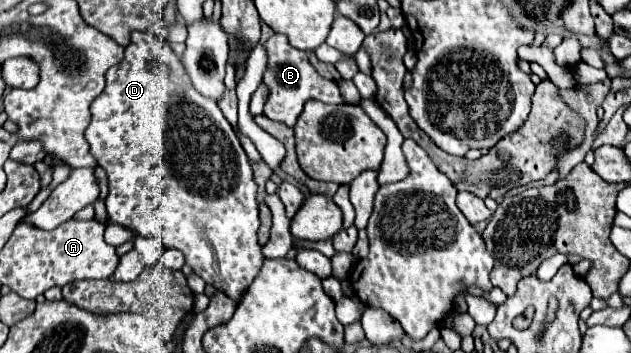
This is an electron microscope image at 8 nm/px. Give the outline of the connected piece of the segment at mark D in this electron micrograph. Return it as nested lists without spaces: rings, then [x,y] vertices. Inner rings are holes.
[[[133,31],[131,33],[131,41],[125,47],[125,57],[123,61],[107,71],[107,85],[103,89],[103,93],[93,101],[91,105],[91,123],[85,131],[85,139],[91,145],[91,153],[97,159],[97,165],[105,169],[107,179],[109,179],[109,195],[105,199],[107,205],[107,213],[111,223],[119,223],[129,227],[131,231],[139,233],[141,237],[155,237],[163,243],[165,249],[179,249],[185,255],[185,263],[193,269],[195,275],[199,275],[207,285],[213,285],[215,289],[227,293],[231,299],[241,301],[241,295],[245,293],[245,287],[249,287],[249,283],[253,283],[253,279],[257,277],[257,271],[261,269],[265,255],[263,255],[263,247],[257,243],[257,229],[259,229],[259,211],[257,211],[257,183],[253,179],[253,169],[251,163],[237,139],[235,129],[231,127],[231,123],[225,119],[225,115],[221,113],[221,109],[217,107],[217,103],[205,95],[201,95],[191,83],[189,83],[189,75],[181,63],[181,59],[171,51],[171,47],[161,41],[153,31]]]

